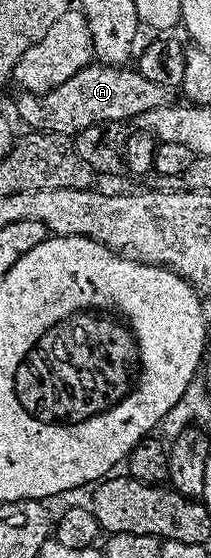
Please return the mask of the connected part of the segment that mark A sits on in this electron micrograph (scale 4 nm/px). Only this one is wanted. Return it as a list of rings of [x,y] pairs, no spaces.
[[[89,65],[74,73],[60,85],[43,93],[20,93],[16,99],[16,115],[32,131],[48,131],[51,135],[75,136],[95,123],[119,124],[119,119],[135,120],[146,109],[169,106],[169,88],[146,81],[138,69],[128,65]]]

